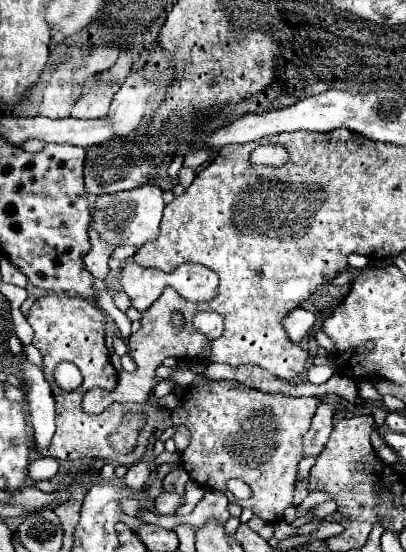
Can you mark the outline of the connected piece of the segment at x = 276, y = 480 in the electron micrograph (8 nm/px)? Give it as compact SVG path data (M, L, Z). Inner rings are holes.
M202 310L195 314L193 324L207 337L207 346L203 348L203 360L189 364L191 372L199 378L189 386L189 392L179 398L179 404L189 414L185 426L191 432L181 462L197 484L229 494L231 502L249 508L261 520L273 522L273 518L283 518L283 510L293 502L293 480L297 476L297 464L303 458L301 442L321 398L267 394L235 384L233 380L207 382L205 368L211 358L211 342L221 336L224 320L217 312ZM229 416L233 416L233 420L229 420ZM231 478L241 478L253 490L253 496L249 500L237 500L225 486Z

